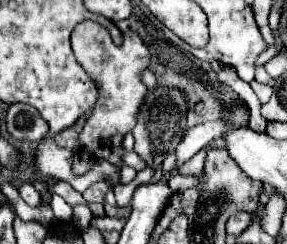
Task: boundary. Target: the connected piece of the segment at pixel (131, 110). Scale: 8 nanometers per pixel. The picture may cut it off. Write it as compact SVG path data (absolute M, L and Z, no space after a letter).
M85 20L75 26L71 33L71 45L79 64L87 70L87 74L99 86L99 100L79 134L81 148L85 148L95 160L107 160L119 170L123 166L131 166L137 172L143 170L145 162L135 152L127 152L125 148L121 148L119 138L125 138L125 134L133 130L139 108L147 98L147 88L141 82L141 74L143 70L147 70L149 60L151 60L149 48L133 30L125 32L125 40L121 46L115 46L107 28L91 20Z

